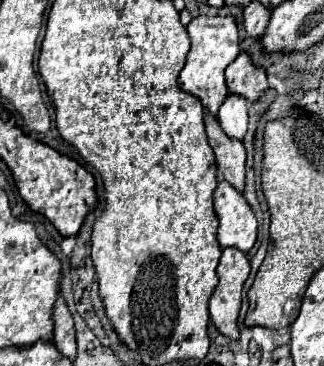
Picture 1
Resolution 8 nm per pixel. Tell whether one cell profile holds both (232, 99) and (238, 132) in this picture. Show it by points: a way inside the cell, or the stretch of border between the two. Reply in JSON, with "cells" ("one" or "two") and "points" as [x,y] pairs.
{"cells":"one","points":[[236,105]]}

